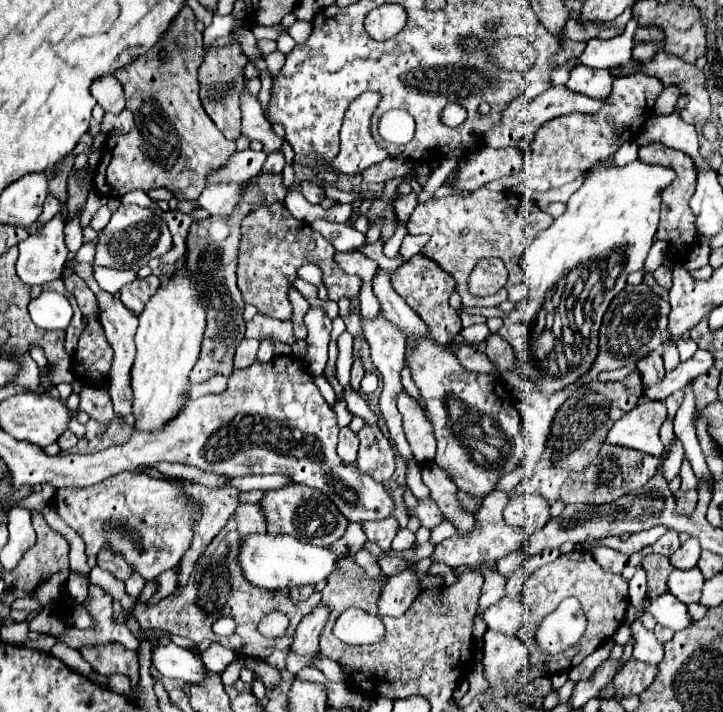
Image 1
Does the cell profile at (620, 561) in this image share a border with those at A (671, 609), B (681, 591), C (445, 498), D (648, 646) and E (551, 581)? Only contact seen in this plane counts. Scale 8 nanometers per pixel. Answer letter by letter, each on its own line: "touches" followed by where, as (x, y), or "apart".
A: apart
B: apart
C: apart
D: apart
E: touches (602, 567)

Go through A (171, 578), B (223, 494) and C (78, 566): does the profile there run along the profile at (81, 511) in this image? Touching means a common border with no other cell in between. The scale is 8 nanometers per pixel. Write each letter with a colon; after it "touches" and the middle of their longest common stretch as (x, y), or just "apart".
A: touches (167, 569)
B: touches (196, 521)
C: touches (69, 527)

